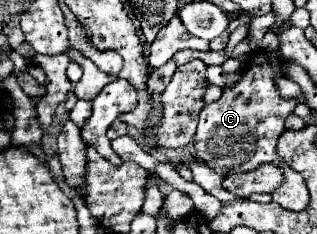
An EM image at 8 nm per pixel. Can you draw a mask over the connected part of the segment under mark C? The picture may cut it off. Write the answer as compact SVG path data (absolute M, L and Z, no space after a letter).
M254 54L250 58L248 74L244 74L236 86L226 88L220 100L206 104L200 112L200 122L194 136L196 158L222 176L250 172L266 162L286 166L276 152L276 144L280 134L286 130L284 120L292 114L294 106L296 100L284 100L276 92L274 70L268 54Z

